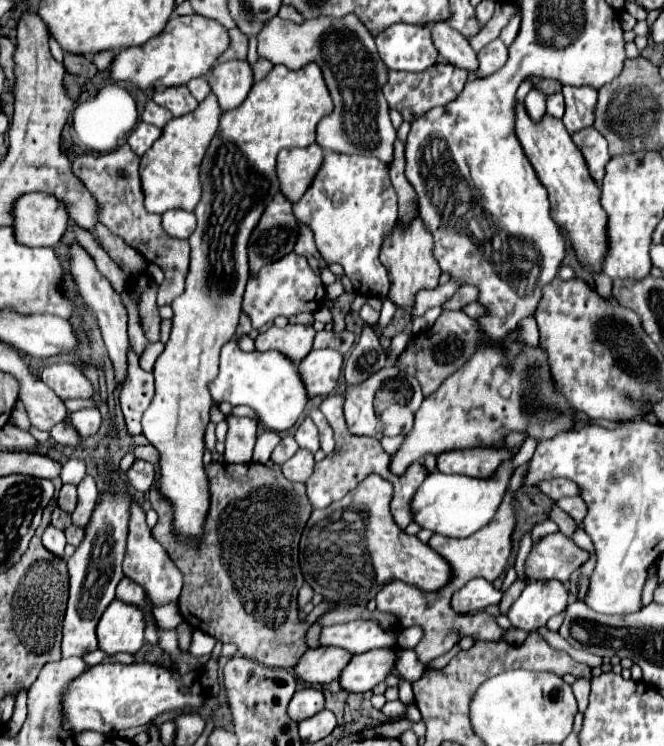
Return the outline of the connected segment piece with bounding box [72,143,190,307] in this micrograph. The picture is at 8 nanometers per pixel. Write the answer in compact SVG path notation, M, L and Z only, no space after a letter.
M124 143L122 147L104 153L104 155L78 155L72 163L72 173L92 191L100 207L100 223L104 223L112 233L122 237L132 249L136 249L148 263L156 263L166 273L164 283L158 291L158 307L170 305L174 297L184 293L184 279L190 263L190 245L188 241L174 239L164 233L160 225L160 215L148 215L144 211L144 193L140 187L140 157Z

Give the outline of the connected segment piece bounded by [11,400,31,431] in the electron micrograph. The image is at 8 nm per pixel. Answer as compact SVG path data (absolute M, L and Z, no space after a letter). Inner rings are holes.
M17 400L14 406L14 409L11 413L11 417L14 420L14 423L19 428L29 431L31 428L30 421L28 419L28 415L25 411L24 405L20 400Z

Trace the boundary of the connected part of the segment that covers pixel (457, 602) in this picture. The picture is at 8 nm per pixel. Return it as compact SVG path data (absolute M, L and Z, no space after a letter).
M472 579L452 597L452 607L458 613L474 613L486 609L488 605L498 605L502 599L502 591L494 589L494 585L486 579Z

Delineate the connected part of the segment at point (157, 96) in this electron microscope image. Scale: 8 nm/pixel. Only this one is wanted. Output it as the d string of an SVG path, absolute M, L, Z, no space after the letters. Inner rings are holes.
M178 85L178 87L168 87L162 91L154 93L154 101L160 107L166 107L172 111L174 117L182 117L190 111L194 111L198 107L198 101L190 95L186 85Z

